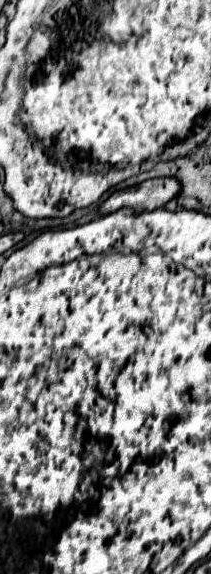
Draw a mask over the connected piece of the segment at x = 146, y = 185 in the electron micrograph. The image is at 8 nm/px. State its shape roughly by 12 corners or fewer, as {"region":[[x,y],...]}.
{"region":[[173,177],[111,193],[97,215],[163,207],[179,193]]}

